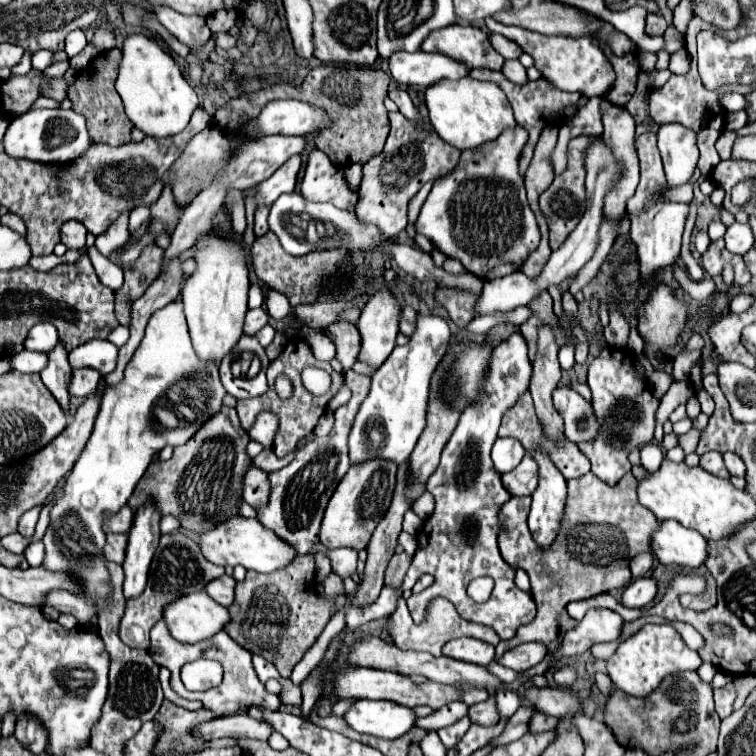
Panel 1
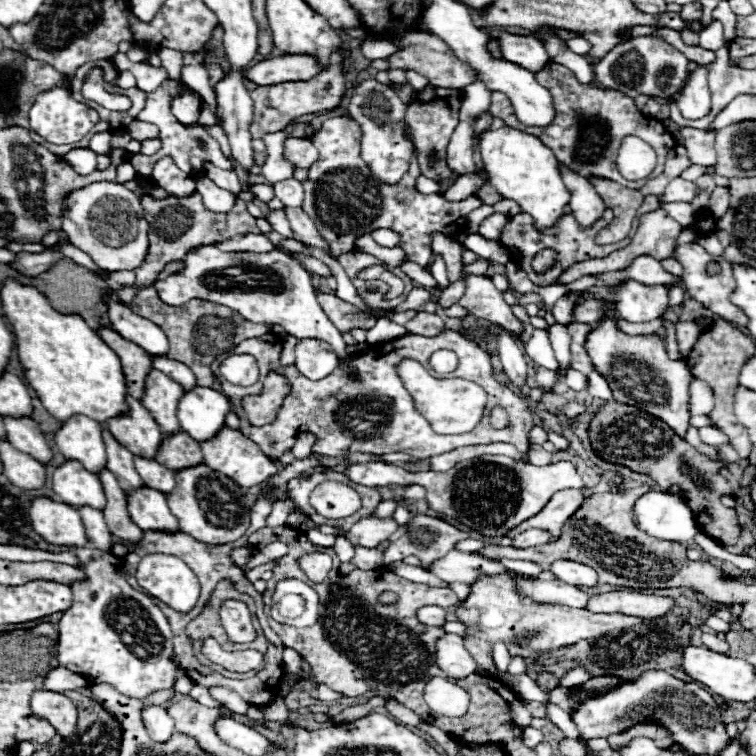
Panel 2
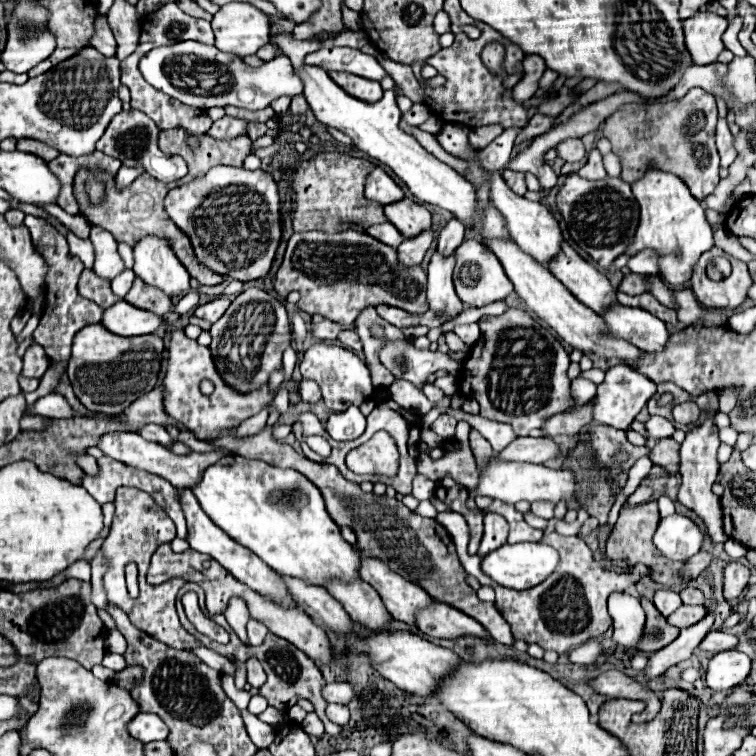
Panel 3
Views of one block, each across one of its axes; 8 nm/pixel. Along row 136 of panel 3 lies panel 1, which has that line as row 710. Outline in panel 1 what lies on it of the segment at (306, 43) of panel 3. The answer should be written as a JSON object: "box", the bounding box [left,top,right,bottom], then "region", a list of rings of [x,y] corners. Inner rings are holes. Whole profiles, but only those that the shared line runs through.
{"box":[344,700,416,740],"region":[[[358,700],[344,718],[356,732],[384,740],[404,736],[416,722],[412,708],[386,700]]]}

